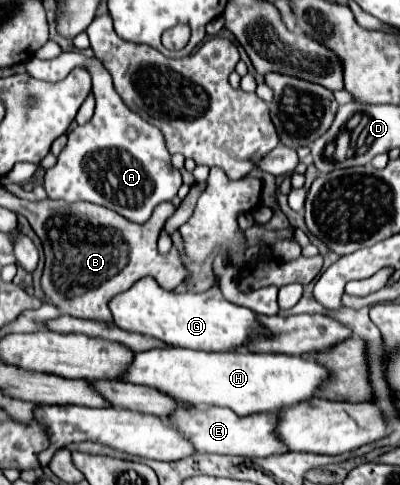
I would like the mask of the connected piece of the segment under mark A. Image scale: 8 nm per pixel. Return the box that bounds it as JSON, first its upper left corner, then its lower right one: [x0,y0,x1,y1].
[27,53,181,223]

